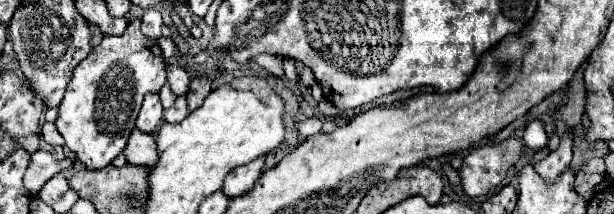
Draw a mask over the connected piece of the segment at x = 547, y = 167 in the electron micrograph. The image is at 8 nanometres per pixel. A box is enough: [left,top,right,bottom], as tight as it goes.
[534,130,574,180]

